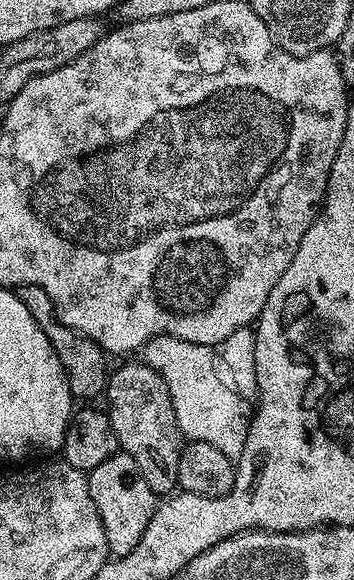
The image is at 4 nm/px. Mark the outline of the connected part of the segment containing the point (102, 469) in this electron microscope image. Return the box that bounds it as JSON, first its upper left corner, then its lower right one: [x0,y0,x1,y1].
[87,451,158,558]

